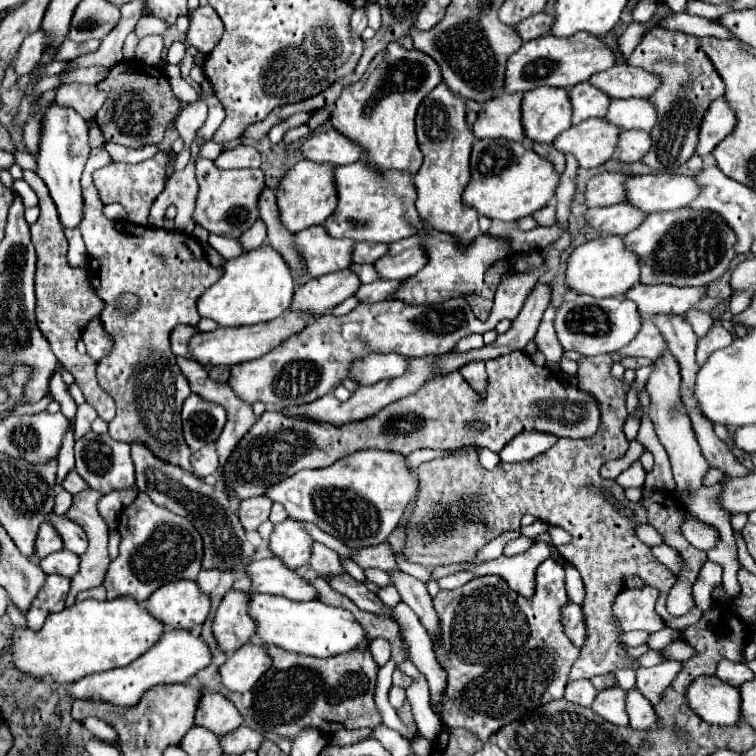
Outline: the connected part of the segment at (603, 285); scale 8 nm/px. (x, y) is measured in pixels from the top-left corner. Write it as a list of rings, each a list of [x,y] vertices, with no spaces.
[[[602,235],[576,247],[568,257],[566,285],[580,295],[618,297],[634,287],[634,283],[638,283],[638,259],[634,259],[634,255],[622,247],[622,237]]]

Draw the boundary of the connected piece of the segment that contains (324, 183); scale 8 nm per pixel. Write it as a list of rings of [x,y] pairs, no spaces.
[[[302,159],[292,169],[288,169],[286,175],[280,179],[276,187],[276,203],[280,211],[280,221],[290,233],[322,225],[330,217],[330,213],[334,213],[334,207],[338,203],[334,191],[334,171],[336,167],[326,167]]]

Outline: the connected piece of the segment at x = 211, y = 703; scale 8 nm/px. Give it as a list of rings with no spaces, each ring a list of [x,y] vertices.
[[[204,691],[198,701],[194,723],[216,735],[224,735],[242,725],[242,715],[222,693]]]

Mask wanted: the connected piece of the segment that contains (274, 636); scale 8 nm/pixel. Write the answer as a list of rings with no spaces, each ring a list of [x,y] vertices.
[[[254,593],[248,601],[248,615],[256,621],[256,633],[266,645],[282,647],[284,651],[312,655],[312,657],[330,657],[346,651],[354,651],[356,645],[364,639],[364,631],[354,615],[340,607],[324,605],[322,601],[290,601],[276,595]]]

